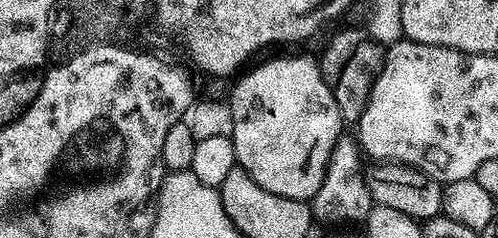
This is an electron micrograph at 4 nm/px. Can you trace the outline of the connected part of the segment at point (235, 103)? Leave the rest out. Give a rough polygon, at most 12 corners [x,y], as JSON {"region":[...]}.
{"region":[[273,58],[227,98],[237,166],[311,200],[343,132],[318,59]]}

